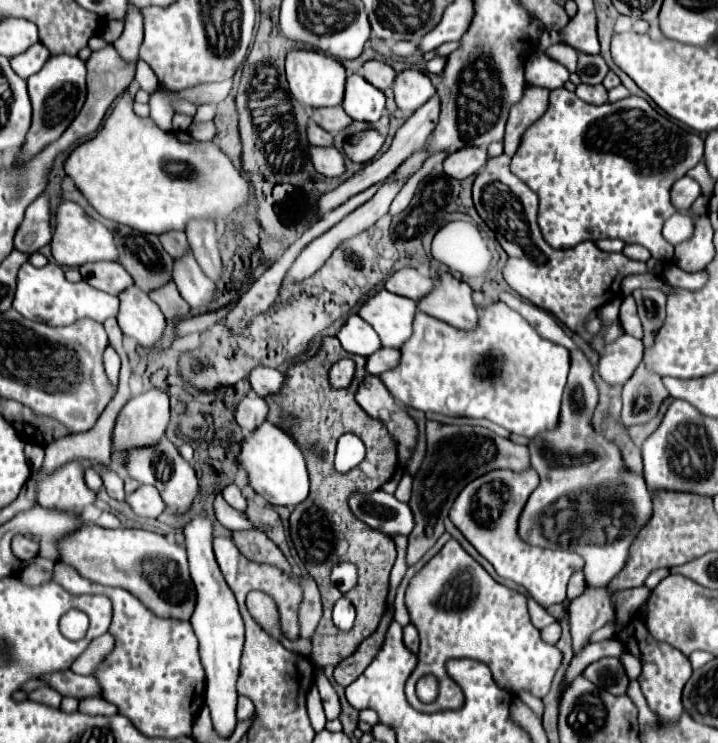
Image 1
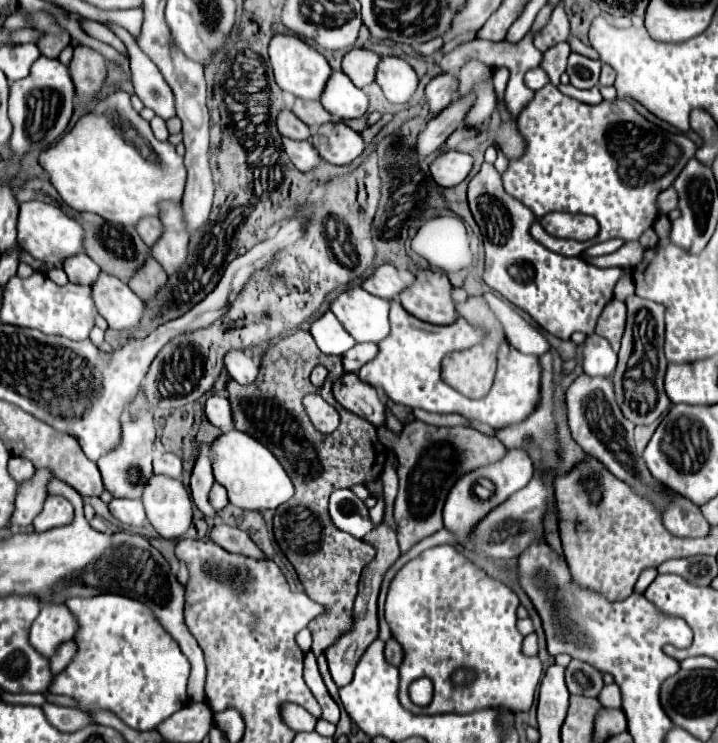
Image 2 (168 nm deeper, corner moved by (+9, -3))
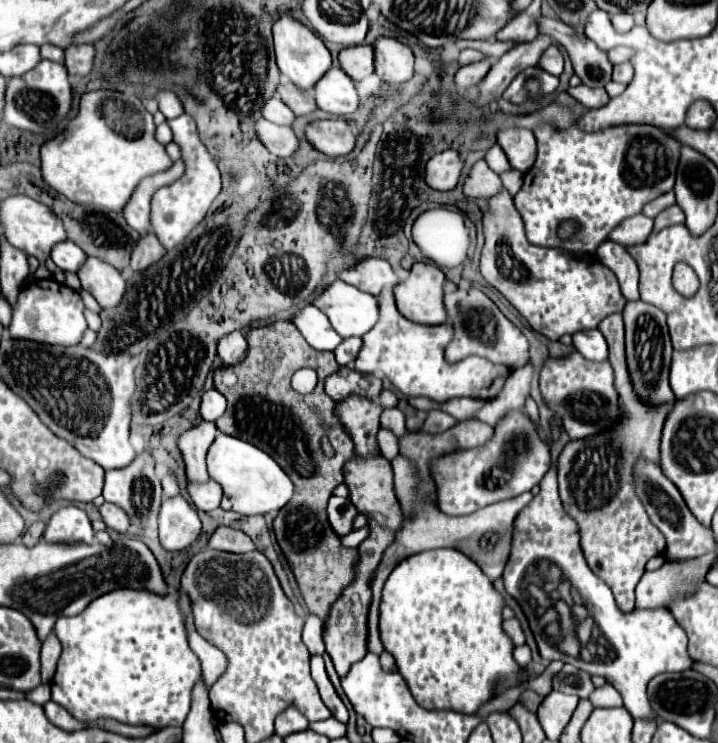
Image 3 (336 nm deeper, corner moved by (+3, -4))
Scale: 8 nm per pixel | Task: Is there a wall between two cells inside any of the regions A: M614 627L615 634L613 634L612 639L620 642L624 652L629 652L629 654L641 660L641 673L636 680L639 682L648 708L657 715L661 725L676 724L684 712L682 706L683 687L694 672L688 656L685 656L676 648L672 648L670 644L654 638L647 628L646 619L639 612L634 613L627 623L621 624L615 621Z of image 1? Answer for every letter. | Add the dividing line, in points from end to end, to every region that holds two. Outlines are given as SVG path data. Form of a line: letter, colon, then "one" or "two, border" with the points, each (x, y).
A: one

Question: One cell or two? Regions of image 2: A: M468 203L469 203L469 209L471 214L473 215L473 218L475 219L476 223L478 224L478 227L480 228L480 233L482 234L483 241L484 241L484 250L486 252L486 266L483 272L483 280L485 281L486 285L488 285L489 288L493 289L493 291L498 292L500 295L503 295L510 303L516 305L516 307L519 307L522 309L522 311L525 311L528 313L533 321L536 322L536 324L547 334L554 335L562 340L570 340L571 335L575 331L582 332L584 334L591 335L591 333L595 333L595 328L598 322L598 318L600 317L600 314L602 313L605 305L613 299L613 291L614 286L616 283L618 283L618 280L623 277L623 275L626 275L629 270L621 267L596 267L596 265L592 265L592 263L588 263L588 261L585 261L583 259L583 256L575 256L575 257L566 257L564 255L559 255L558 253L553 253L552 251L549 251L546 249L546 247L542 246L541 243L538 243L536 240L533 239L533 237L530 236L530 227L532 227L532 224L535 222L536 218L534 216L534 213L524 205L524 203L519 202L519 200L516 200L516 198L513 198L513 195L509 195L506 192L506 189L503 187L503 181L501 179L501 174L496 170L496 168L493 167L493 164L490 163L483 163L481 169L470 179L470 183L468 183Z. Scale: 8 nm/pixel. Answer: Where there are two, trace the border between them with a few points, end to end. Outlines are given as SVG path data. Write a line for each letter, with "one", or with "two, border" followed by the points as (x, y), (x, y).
A: one

